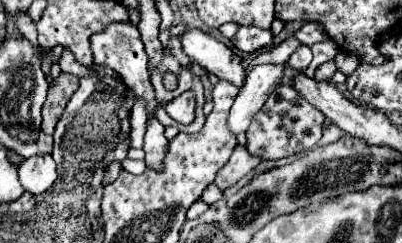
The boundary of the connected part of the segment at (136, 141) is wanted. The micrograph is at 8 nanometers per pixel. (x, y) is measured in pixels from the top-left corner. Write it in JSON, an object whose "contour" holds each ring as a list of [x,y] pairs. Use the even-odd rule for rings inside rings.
{"contour":[[[135,102],[133,110],[131,110],[131,146],[133,148],[143,148],[145,126],[147,126],[147,118],[143,114],[143,106],[139,106]]]}

